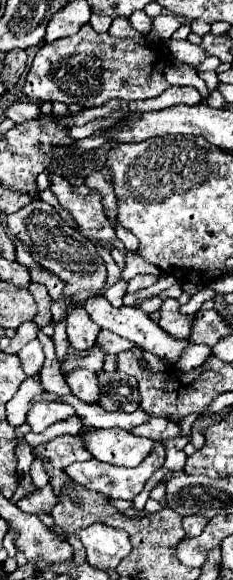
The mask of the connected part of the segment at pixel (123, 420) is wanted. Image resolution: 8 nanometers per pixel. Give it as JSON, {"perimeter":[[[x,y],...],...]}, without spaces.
{"perimeter":[[[44,392],[31,401],[31,405],[38,401],[61,400],[73,406],[76,414],[79,415],[81,423],[85,427],[95,427],[95,429],[105,429],[105,427],[121,427],[125,431],[131,431],[133,427],[145,423],[147,419],[151,419],[143,409],[137,409],[135,413],[127,415],[127,413],[107,413],[101,407],[93,407],[93,405],[85,405],[78,397],[70,393],[67,396],[59,397],[53,393]]]}

